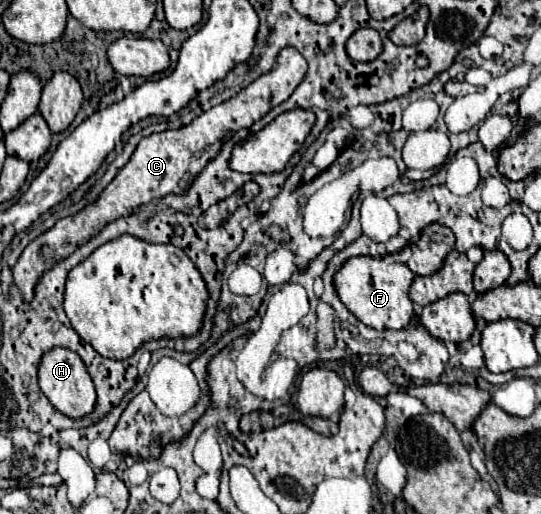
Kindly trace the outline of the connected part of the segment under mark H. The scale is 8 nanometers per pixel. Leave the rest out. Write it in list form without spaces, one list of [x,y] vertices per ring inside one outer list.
[[[54,347],[50,351],[46,351],[42,355],[40,361],[40,371],[38,371],[38,383],[42,393],[50,399],[50,403],[64,415],[68,417],[84,417],[94,409],[96,403],[96,391],[92,385],[90,375],[86,373],[86,367],[82,365],[82,359],[70,351],[70,349],[62,349],[62,347]]]

